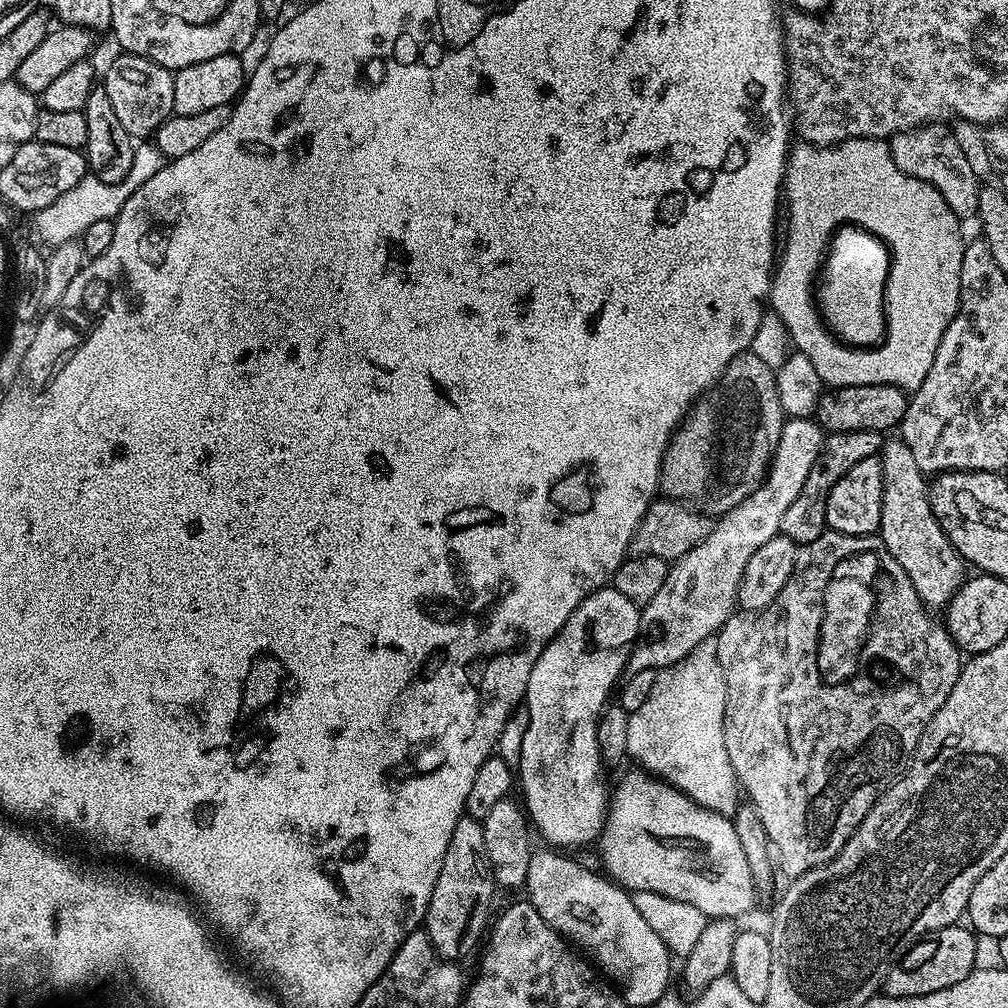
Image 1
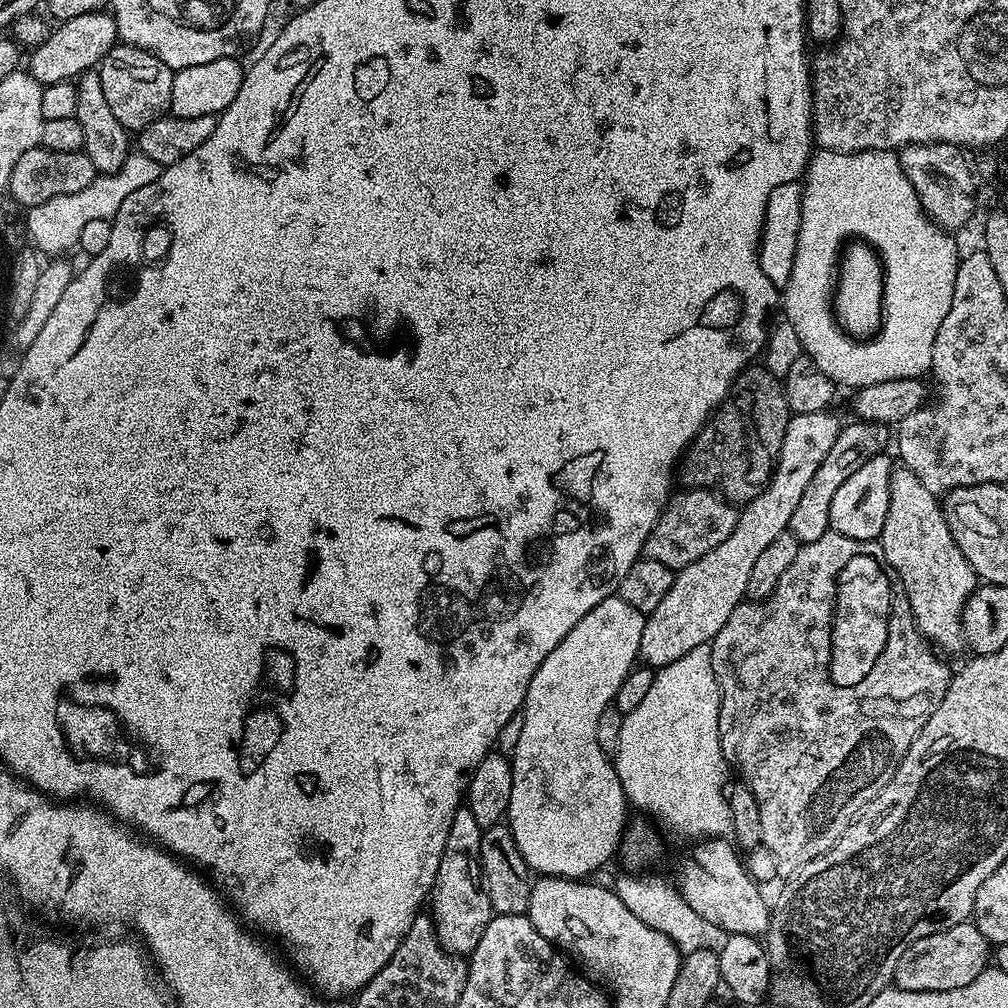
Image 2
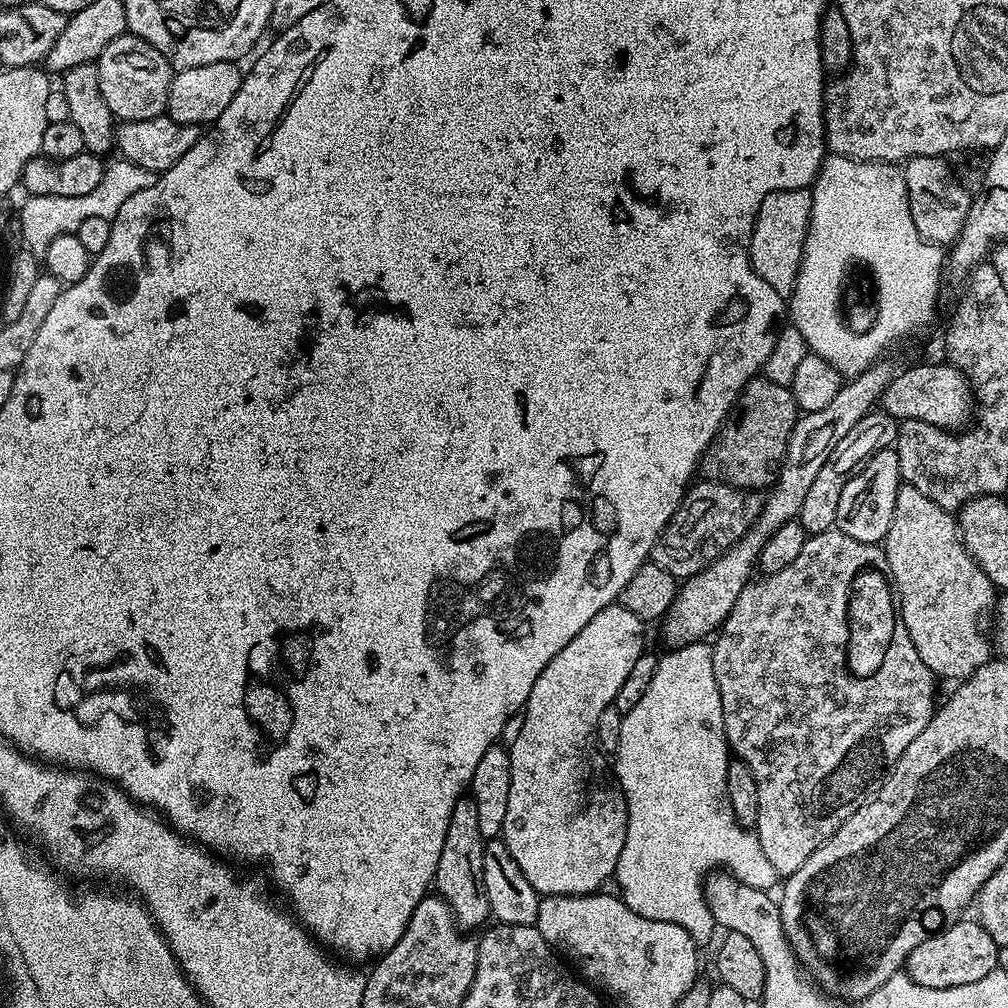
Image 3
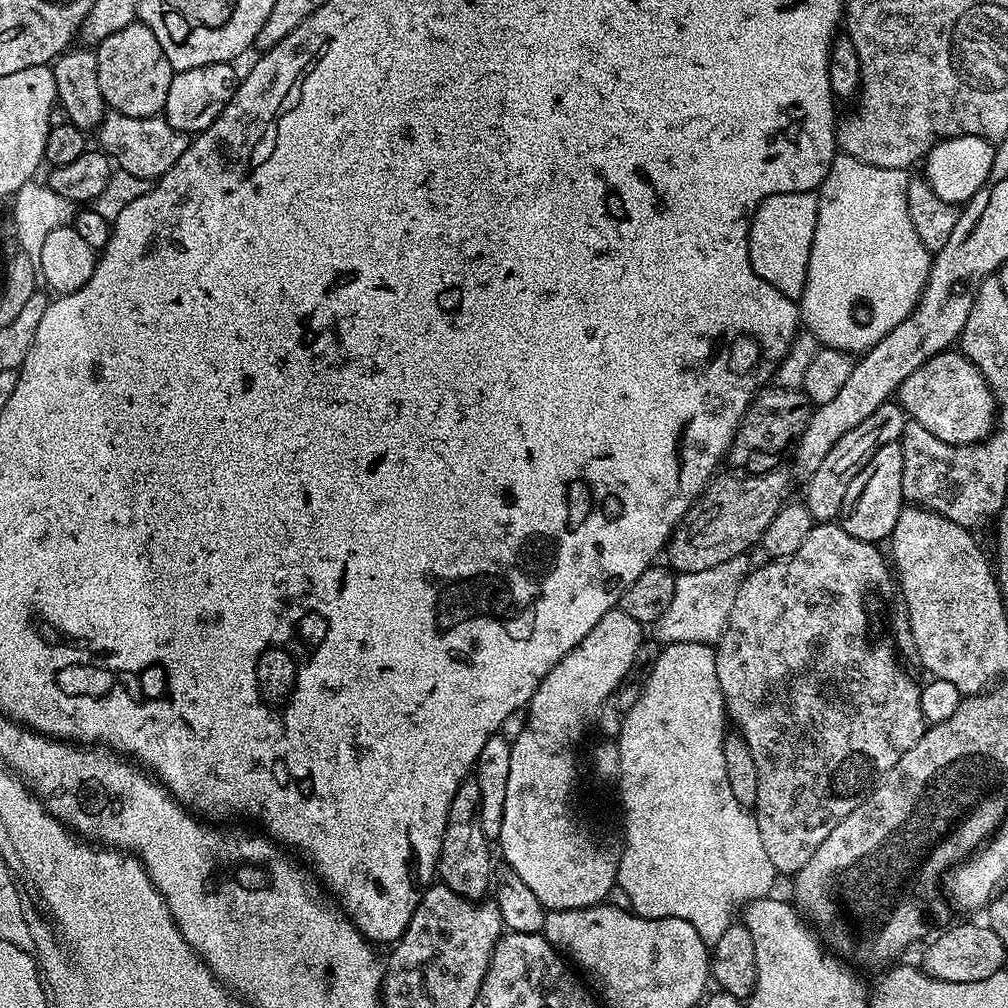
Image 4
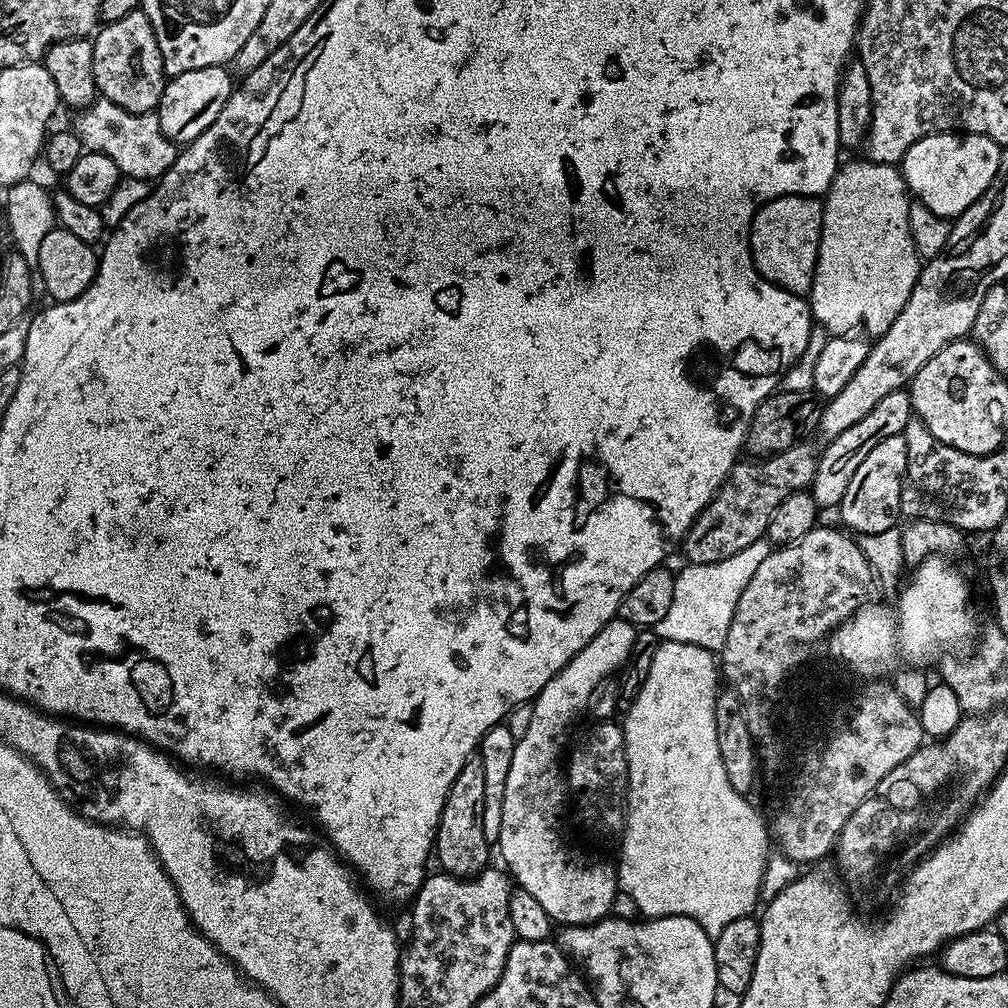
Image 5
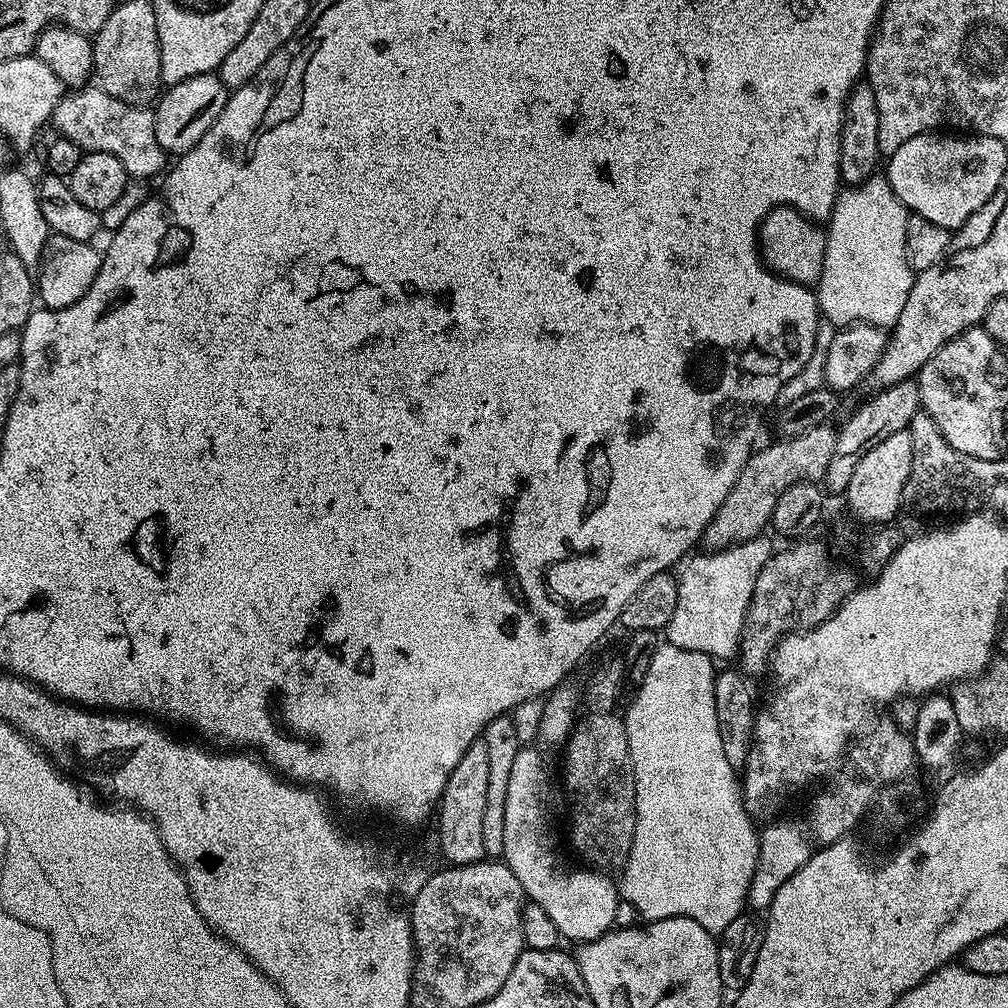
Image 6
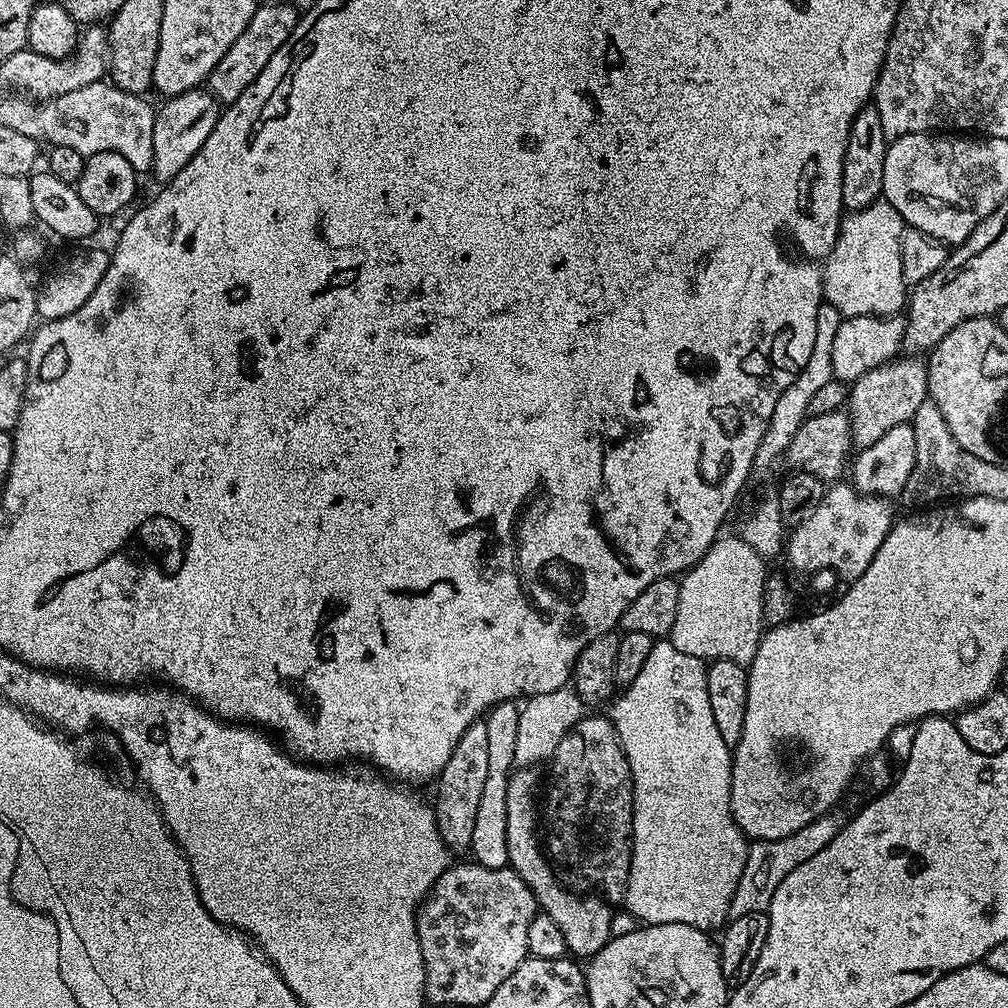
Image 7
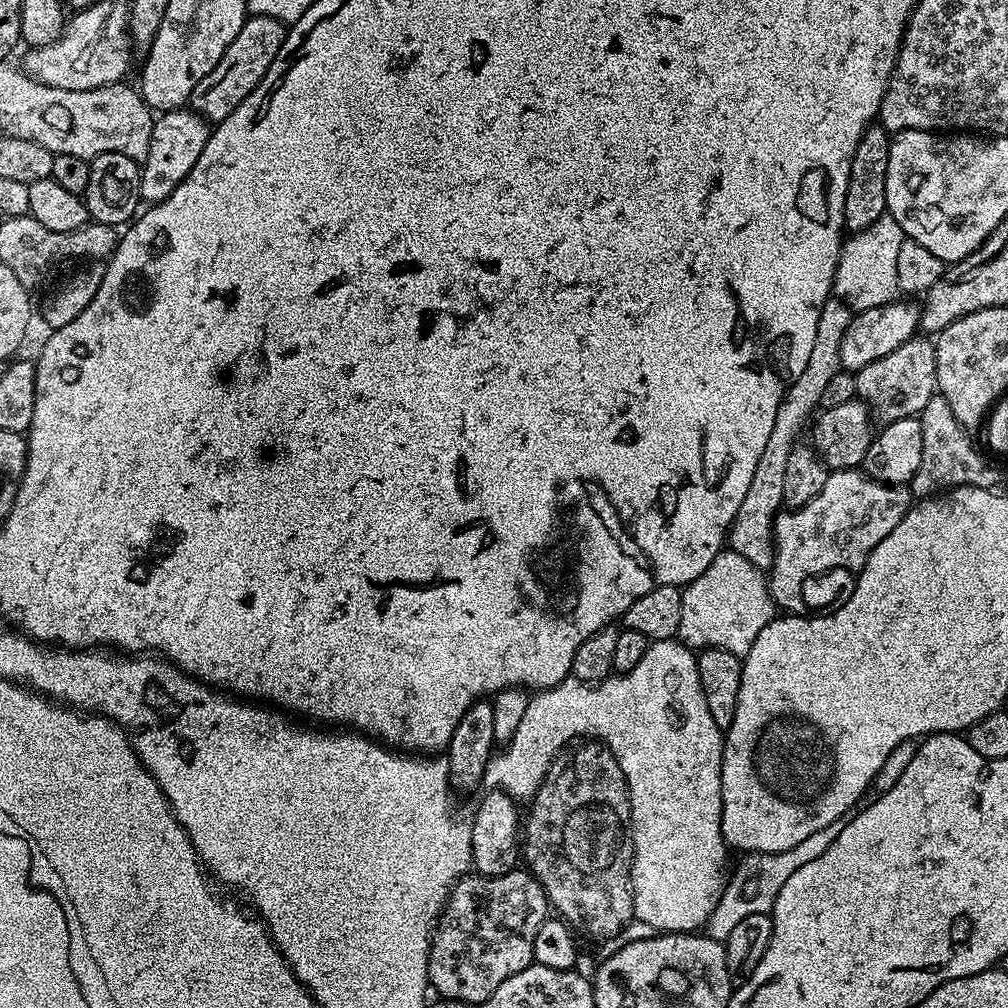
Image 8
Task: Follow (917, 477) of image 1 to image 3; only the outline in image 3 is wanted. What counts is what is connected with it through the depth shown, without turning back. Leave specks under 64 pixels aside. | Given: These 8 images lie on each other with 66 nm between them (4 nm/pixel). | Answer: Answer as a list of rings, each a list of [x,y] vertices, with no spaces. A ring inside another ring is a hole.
[[[903,483],[890,528],[882,541],[898,599],[898,613],[918,658],[937,678],[967,680],[993,655],[990,636],[980,632],[984,615],[995,607],[997,591],[965,548],[955,515]]]

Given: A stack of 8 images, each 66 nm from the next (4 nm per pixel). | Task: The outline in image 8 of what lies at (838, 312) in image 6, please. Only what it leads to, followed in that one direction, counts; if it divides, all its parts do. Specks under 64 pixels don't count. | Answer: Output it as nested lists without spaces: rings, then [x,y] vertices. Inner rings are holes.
[[[887,214],[878,218],[878,222],[866,226],[866,230],[851,233],[840,245],[840,261],[832,283],[834,296],[847,304],[853,313],[893,303],[900,292],[898,246],[905,239],[898,222]]]

